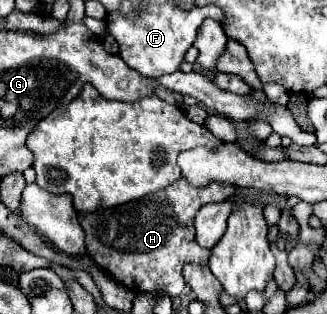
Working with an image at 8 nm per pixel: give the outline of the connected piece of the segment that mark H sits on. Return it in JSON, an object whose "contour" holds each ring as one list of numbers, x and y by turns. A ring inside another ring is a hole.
{"contour":[[183,178,177,180,175,184,157,190,145,198,115,206,115,208,105,208,105,210,97,210,97,212,83,212,79,214,79,222,81,228,85,232,85,244,87,244,87,252,93,258,93,262,107,274,111,274,117,282,121,282,123,286,135,290,139,288,141,292,151,292,151,290,159,290,165,292,169,296,179,296,185,290,185,280,183,280,183,266,185,264,203,264,207,266,209,260,209,250,199,248,199,244,195,242,195,214,199,212,201,206,209,204,209,202,223,202,229,200,235,194,235,186,231,184,209,184,207,188,191,188]]}

